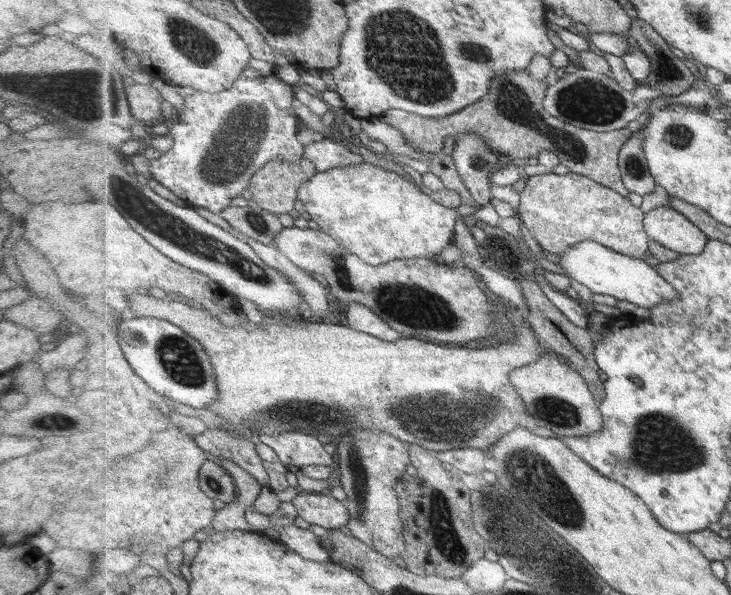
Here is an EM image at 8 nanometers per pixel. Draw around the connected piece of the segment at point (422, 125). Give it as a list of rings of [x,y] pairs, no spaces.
[[[527,69],[515,70],[497,76],[493,79],[489,95],[451,116],[427,118],[401,109],[391,109],[379,118],[399,128],[403,136],[407,136],[405,140],[421,152],[440,152],[447,136],[457,138],[463,134],[477,134],[485,138],[491,150],[502,158],[511,157],[513,161],[524,163],[528,158],[538,159],[544,151],[551,151],[558,154],[570,173],[585,175],[625,197],[629,196],[630,191],[624,184],[619,159],[623,145],[634,132],[629,128],[606,133],[590,131],[555,118],[544,105],[548,88],[547,82],[533,79]]]

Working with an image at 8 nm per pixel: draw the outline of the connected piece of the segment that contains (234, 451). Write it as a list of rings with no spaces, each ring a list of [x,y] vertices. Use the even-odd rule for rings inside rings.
[[[213,428],[200,434],[195,434],[197,444],[206,450],[212,457],[229,459],[241,469],[252,475],[262,487],[271,487],[269,473],[263,468],[263,460],[257,454],[255,444],[249,438],[233,436],[227,430]]]

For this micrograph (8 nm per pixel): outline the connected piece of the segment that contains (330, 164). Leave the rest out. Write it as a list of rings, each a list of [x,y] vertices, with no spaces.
[[[331,139],[312,142],[304,147],[304,156],[316,166],[318,172],[328,172],[339,167],[355,166],[365,162],[363,156],[353,152],[350,146]]]

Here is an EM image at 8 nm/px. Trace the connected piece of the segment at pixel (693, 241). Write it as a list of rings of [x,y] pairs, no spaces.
[[[667,205],[649,211],[644,226],[653,241],[680,256],[702,254],[710,242],[700,227]]]

